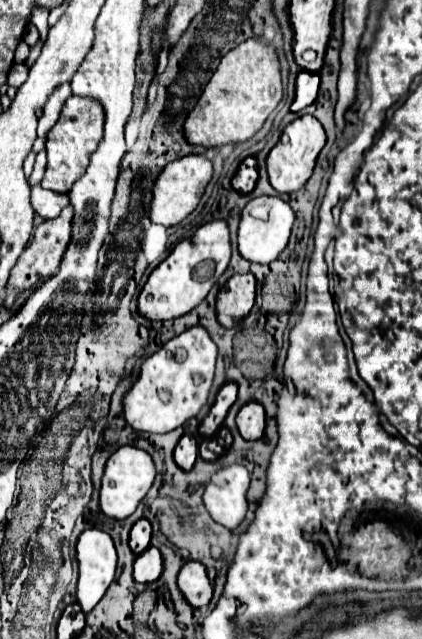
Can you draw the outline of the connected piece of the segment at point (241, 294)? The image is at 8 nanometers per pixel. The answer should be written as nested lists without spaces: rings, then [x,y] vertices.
[[[253,273],[233,275],[217,295],[217,319],[223,327],[237,327],[253,309],[257,279]]]

